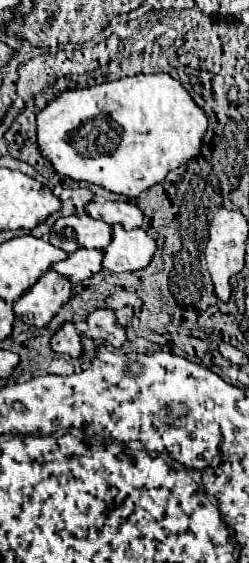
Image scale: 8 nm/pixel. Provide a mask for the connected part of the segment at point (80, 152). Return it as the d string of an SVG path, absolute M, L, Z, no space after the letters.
M167 73L133 75L113 83L93 85L61 93L37 115L37 143L41 155L59 175L101 185L125 197L139 197L151 185L161 183L169 171L185 165L201 153L207 131L207 115L189 91Z

